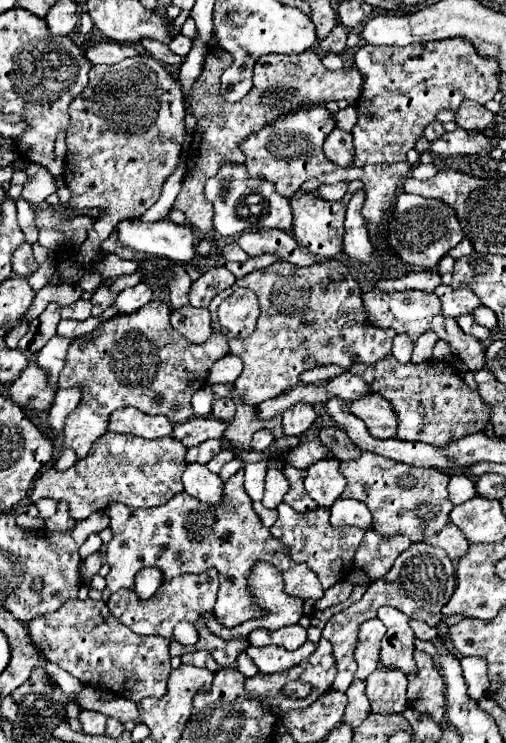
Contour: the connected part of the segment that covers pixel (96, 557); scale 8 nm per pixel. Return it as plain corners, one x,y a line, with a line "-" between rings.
95,552
95,554
91,554
91,556
87,556
83,562
81,562
81,580
83,580
83,584
89,584
91,582
91,578
99,572
99,568
101,568
101,562
103,558
101,558
101,552

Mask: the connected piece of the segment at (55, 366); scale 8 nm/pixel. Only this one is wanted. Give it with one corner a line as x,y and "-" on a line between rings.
53,336
53,338
45,344
45,348
37,354
37,364
47,370
51,384
57,384
59,370
61,370
63,364
65,364
65,356
67,356
69,344
71,344
69,338

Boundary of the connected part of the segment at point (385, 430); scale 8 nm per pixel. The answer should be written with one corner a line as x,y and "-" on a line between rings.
373,392
363,400
355,400
351,412
367,424
375,438
397,438
397,416
387,398

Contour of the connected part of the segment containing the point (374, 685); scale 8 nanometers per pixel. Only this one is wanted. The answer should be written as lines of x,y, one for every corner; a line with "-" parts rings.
377,668
367,678
367,698
375,714
401,714
407,708
407,676
403,672
387,672

